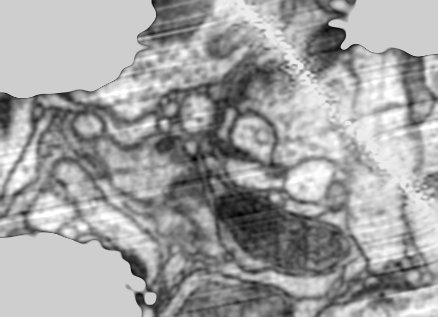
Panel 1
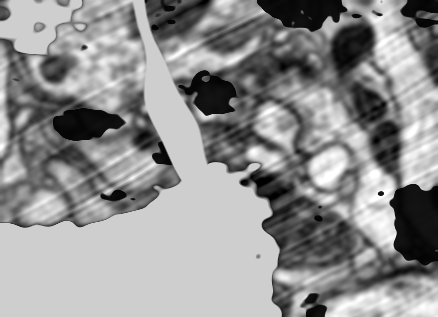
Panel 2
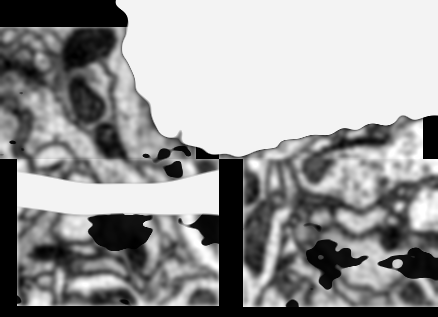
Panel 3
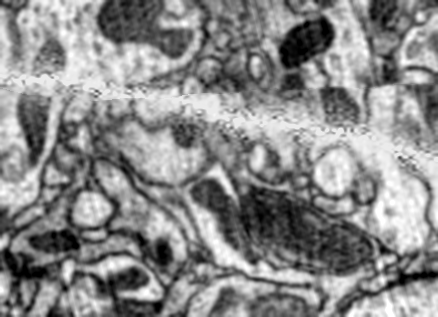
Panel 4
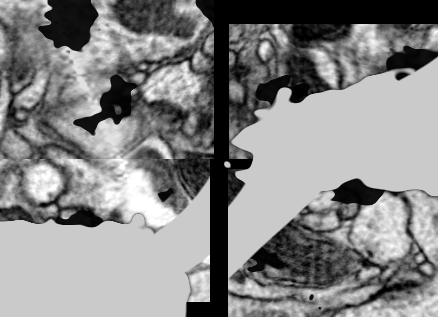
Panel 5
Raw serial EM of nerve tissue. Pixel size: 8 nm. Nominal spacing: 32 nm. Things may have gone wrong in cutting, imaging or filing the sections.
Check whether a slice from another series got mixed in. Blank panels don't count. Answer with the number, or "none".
none

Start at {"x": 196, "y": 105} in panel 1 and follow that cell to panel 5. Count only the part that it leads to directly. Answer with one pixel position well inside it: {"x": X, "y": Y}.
{"x": 171, "y": 83}

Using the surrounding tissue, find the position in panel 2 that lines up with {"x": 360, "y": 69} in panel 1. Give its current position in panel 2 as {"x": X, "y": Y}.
{"x": 386, "y": 69}

